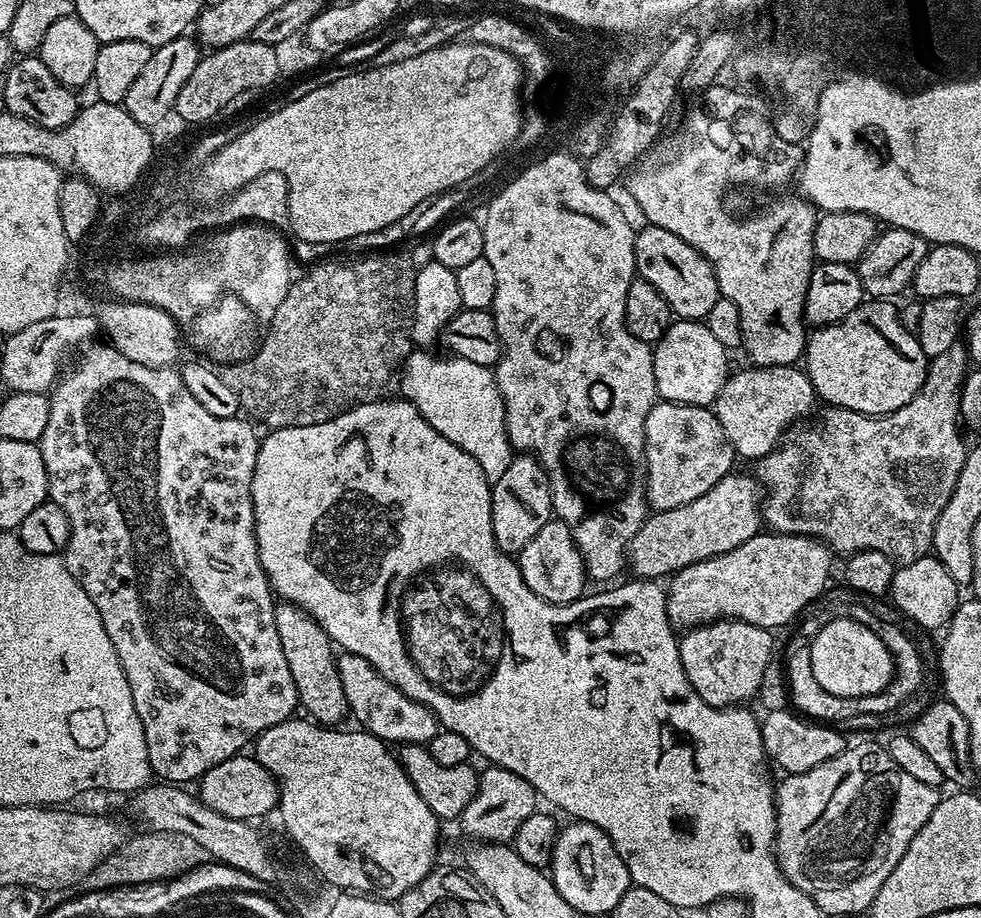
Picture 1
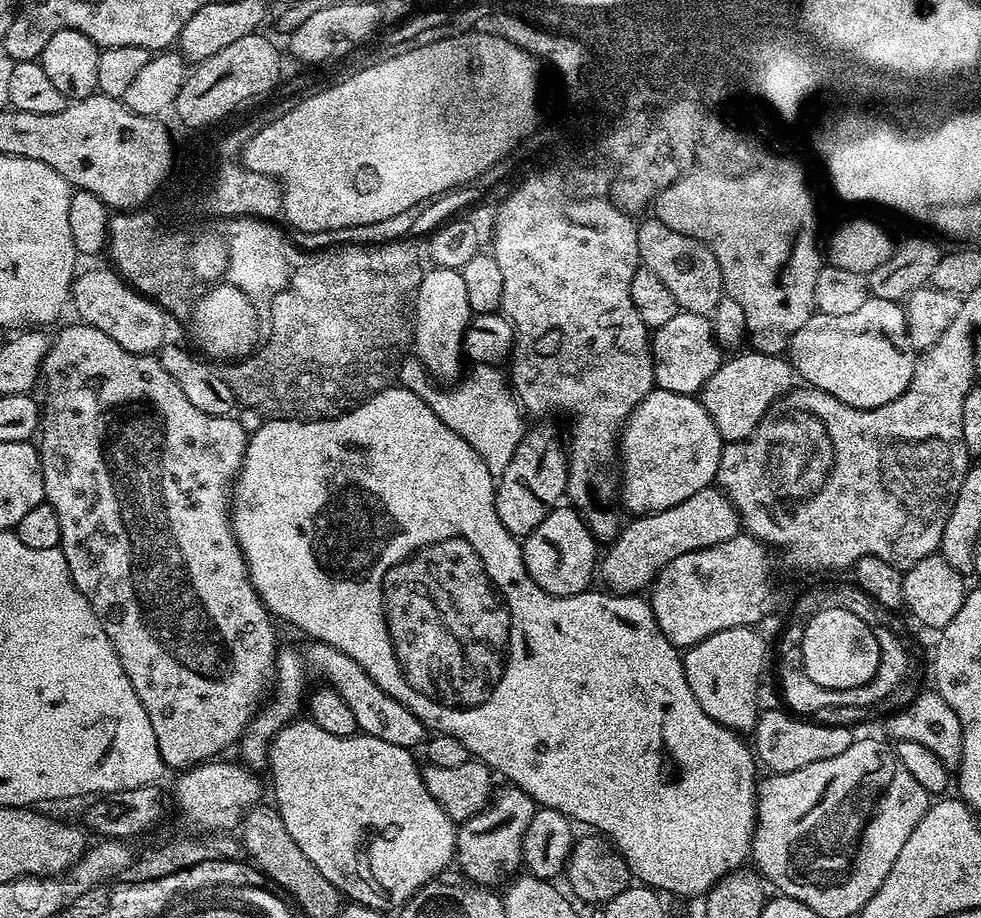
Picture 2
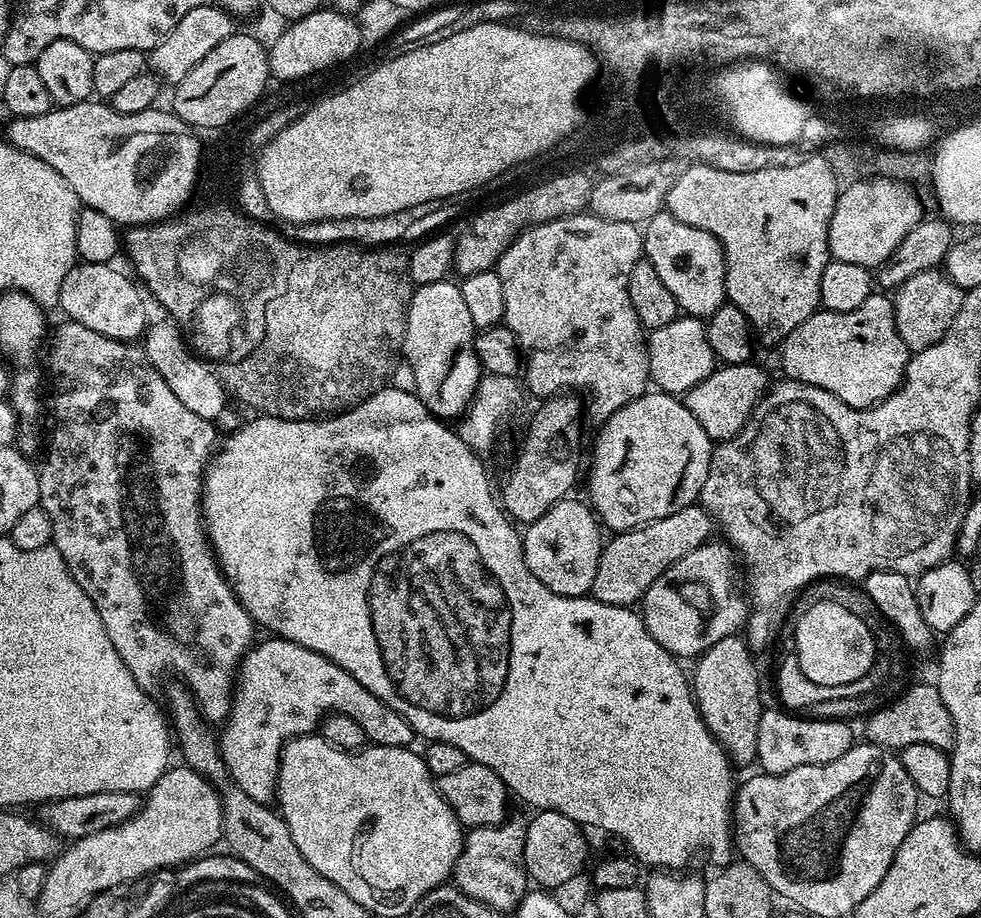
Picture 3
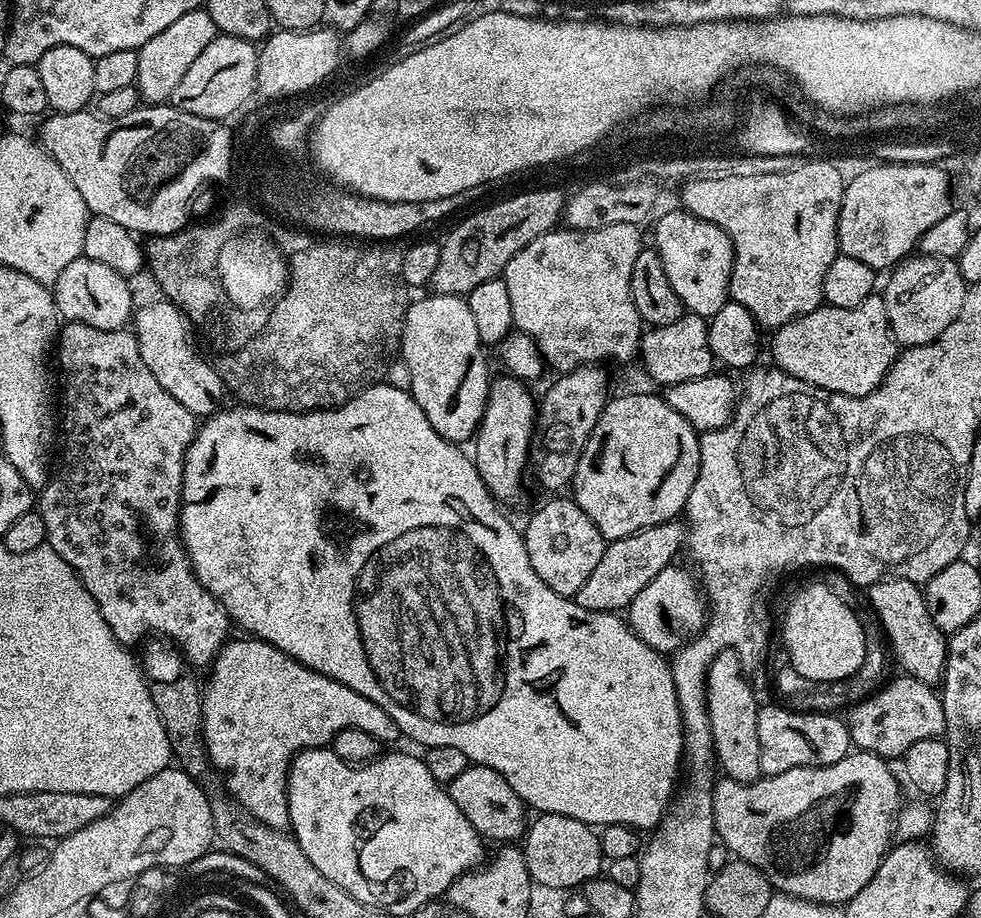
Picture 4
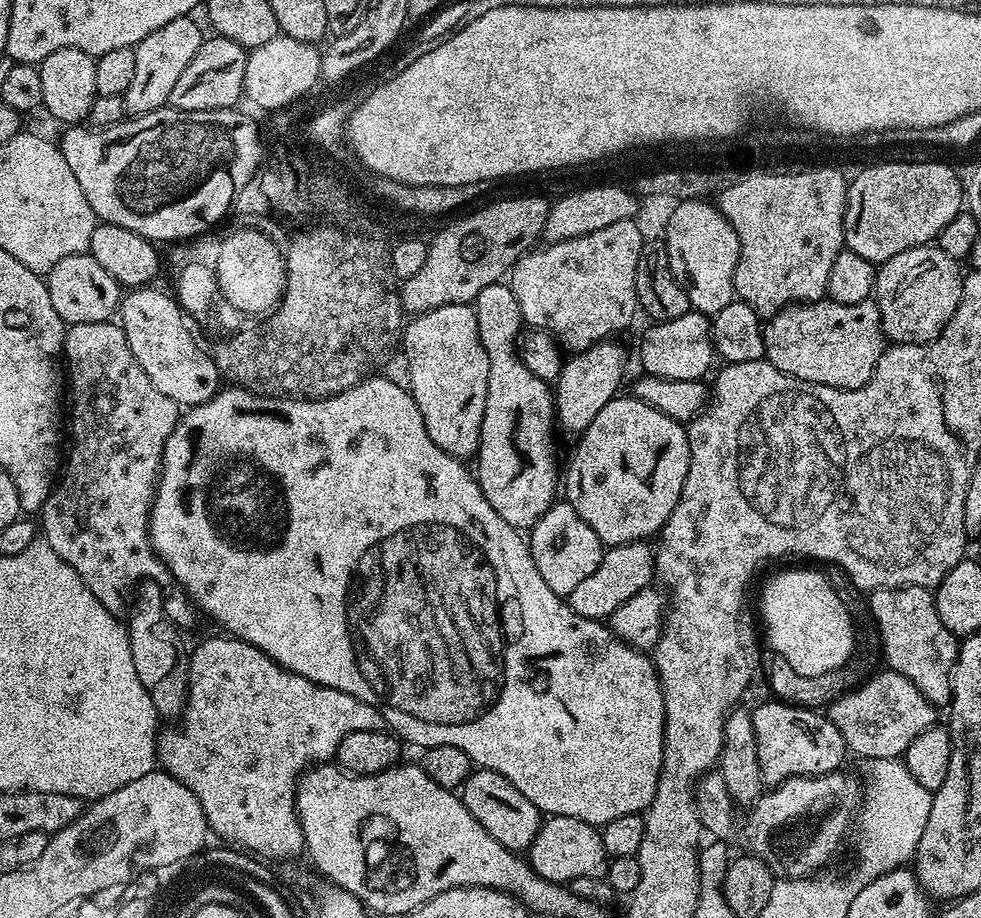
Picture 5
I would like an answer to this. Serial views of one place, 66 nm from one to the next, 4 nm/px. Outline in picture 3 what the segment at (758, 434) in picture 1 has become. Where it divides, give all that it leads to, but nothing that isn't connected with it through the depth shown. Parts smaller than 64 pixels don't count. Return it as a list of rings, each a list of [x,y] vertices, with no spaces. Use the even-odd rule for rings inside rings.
[[[756,362],[747,364],[725,364],[713,368],[698,386],[683,393],[684,405],[698,418],[702,430],[714,442],[734,438],[744,428],[744,423],[750,418],[750,414],[756,409],[756,403],[764,397],[770,387],[770,379]]]

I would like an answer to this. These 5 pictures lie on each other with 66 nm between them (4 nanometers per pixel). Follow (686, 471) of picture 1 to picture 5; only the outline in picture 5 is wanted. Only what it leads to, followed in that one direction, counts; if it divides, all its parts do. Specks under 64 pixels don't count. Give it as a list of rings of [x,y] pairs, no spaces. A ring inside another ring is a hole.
[[[624,395],[606,402],[606,406],[598,410],[594,422],[579,433],[577,440],[580,441],[568,460],[568,469],[562,472],[562,492],[568,495],[565,496],[566,503],[578,510],[578,518],[582,518],[582,522],[586,522],[586,526],[590,526],[606,546],[655,537],[678,504],[686,482],[686,470],[690,470],[687,427],[681,421],[662,414],[662,410],[654,410],[654,406],[646,401],[637,400],[635,395]]]

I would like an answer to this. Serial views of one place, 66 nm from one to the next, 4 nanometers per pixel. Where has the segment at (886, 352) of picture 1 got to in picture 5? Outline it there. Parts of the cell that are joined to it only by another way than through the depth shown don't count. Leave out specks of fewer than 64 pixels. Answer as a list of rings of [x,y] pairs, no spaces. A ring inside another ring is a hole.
[[[869,298],[863,300],[861,304],[843,304],[842,302],[834,302],[830,299],[813,300],[810,304],[791,304],[788,308],[771,317],[763,325],[764,329],[764,359],[768,360],[778,370],[782,370],[786,374],[790,374],[799,380],[805,380],[808,384],[818,384],[822,388],[860,388],[866,382],[870,382],[870,378],[874,374],[874,370],[878,366],[878,358],[883,354],[886,347],[886,337],[882,326],[880,325],[880,311],[876,305],[875,299]]]

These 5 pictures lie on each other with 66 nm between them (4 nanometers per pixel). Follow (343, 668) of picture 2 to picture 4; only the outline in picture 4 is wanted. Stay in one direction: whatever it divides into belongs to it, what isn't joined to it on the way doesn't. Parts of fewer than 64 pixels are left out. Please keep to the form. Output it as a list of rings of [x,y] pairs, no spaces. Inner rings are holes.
[[[232,638],[225,643],[210,665],[212,673],[208,681],[203,681],[201,706],[204,711],[204,749],[208,751],[209,761],[213,765],[232,764],[236,773],[232,776],[231,795],[240,796],[239,803],[246,809],[247,815],[267,828],[284,830],[289,827],[288,772],[292,769],[293,758],[299,752],[331,745],[335,736],[347,728],[362,730],[381,742],[401,739],[402,733],[394,718],[390,718],[390,714],[386,714],[378,702],[362,698],[358,690],[350,690],[350,686],[342,686],[342,682],[310,670],[265,640],[244,639],[248,640]]]

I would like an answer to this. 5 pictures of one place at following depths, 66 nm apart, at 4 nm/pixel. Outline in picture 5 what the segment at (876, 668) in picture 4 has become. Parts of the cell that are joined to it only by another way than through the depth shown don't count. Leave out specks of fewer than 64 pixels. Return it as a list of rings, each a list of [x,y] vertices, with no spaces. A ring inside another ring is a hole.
[[[829,567],[826,575],[832,583],[832,589],[838,594],[838,598],[844,600],[846,610],[852,619],[852,628],[856,632],[856,649],[852,651],[852,657],[847,664],[843,664],[838,670],[830,670],[826,674],[817,676],[803,676],[794,670],[794,666],[783,662],[768,664],[762,669],[763,675],[768,681],[768,691],[777,700],[783,700],[786,704],[793,704],[799,708],[811,708],[813,710],[827,709],[842,694],[852,692],[859,684],[863,684],[869,676],[873,675],[878,661],[882,656],[880,646],[880,631],[876,628],[876,620],[872,617],[872,610],[868,606],[865,593],[854,586],[854,582],[846,574],[844,568]],[[830,569],[830,570],[829,570]],[[873,667],[873,668],[872,668]]]

